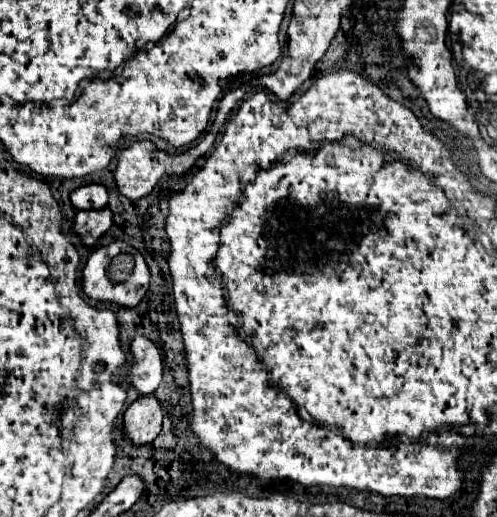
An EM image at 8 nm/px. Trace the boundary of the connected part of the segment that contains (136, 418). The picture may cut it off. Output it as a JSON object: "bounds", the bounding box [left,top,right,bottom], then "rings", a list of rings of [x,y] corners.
{"bounds":[123,395,163,445],"rings":[[[155,395],[139,397],[135,403],[131,403],[123,415],[123,427],[125,435],[135,445],[147,445],[151,443],[163,429],[163,407]]]}

